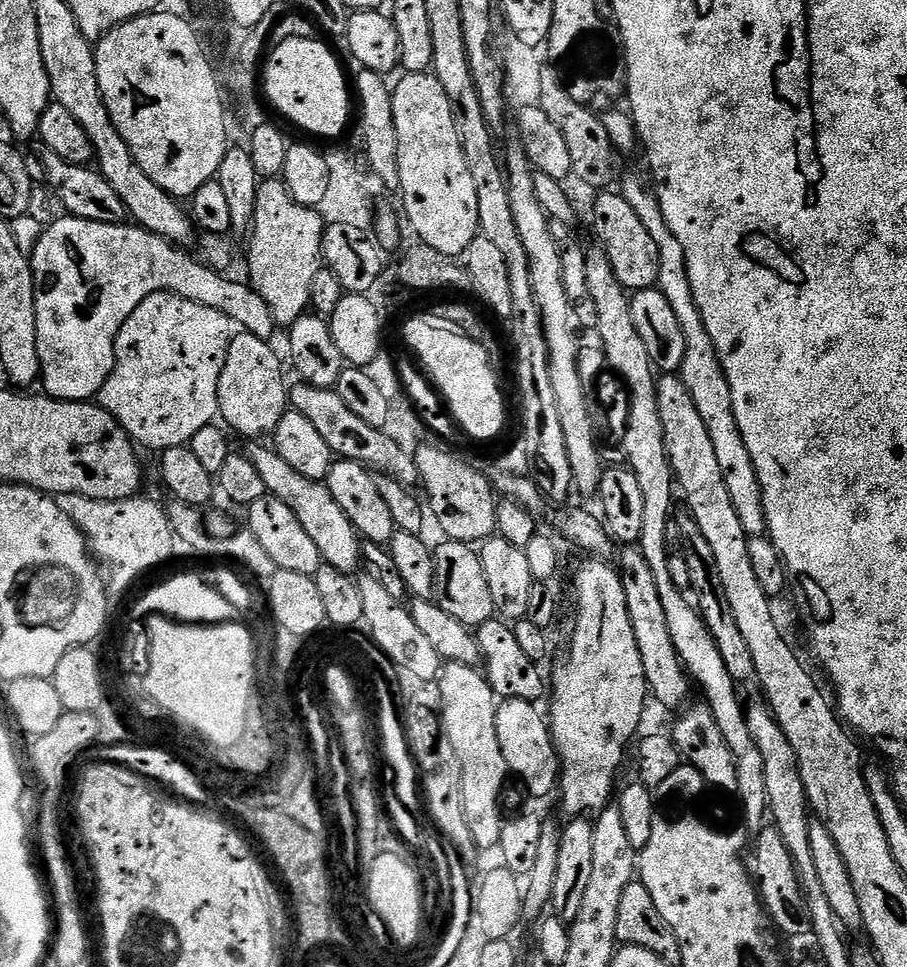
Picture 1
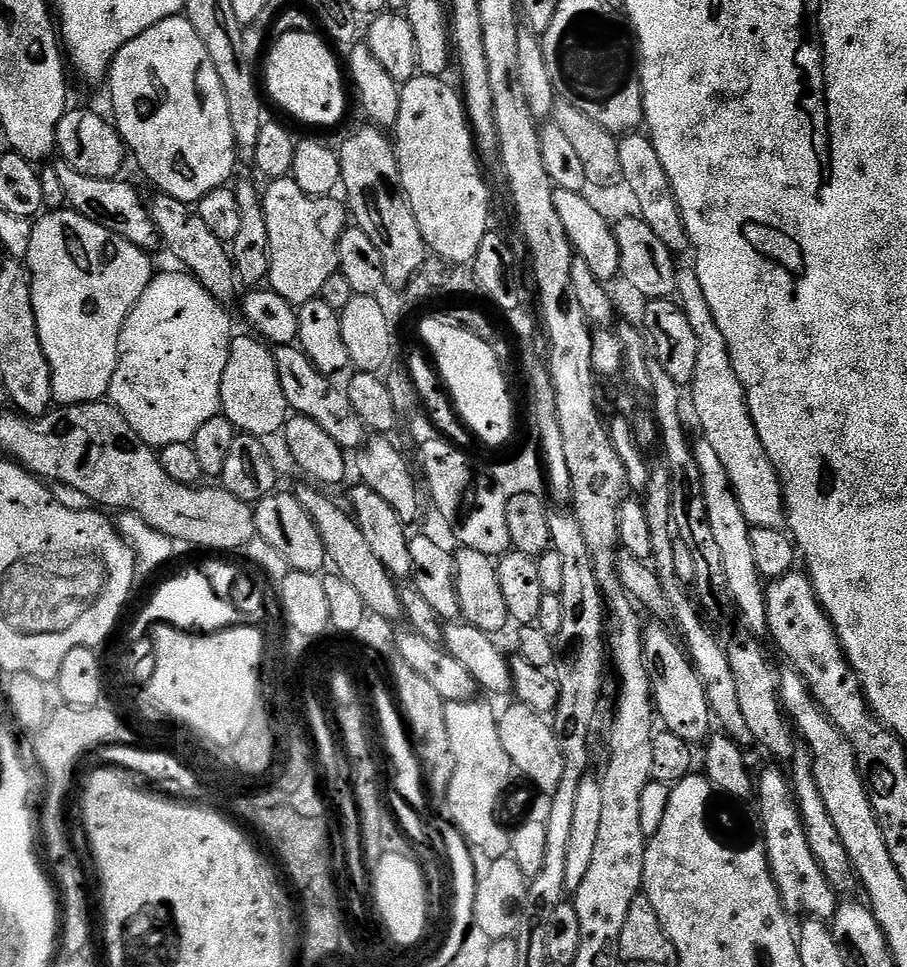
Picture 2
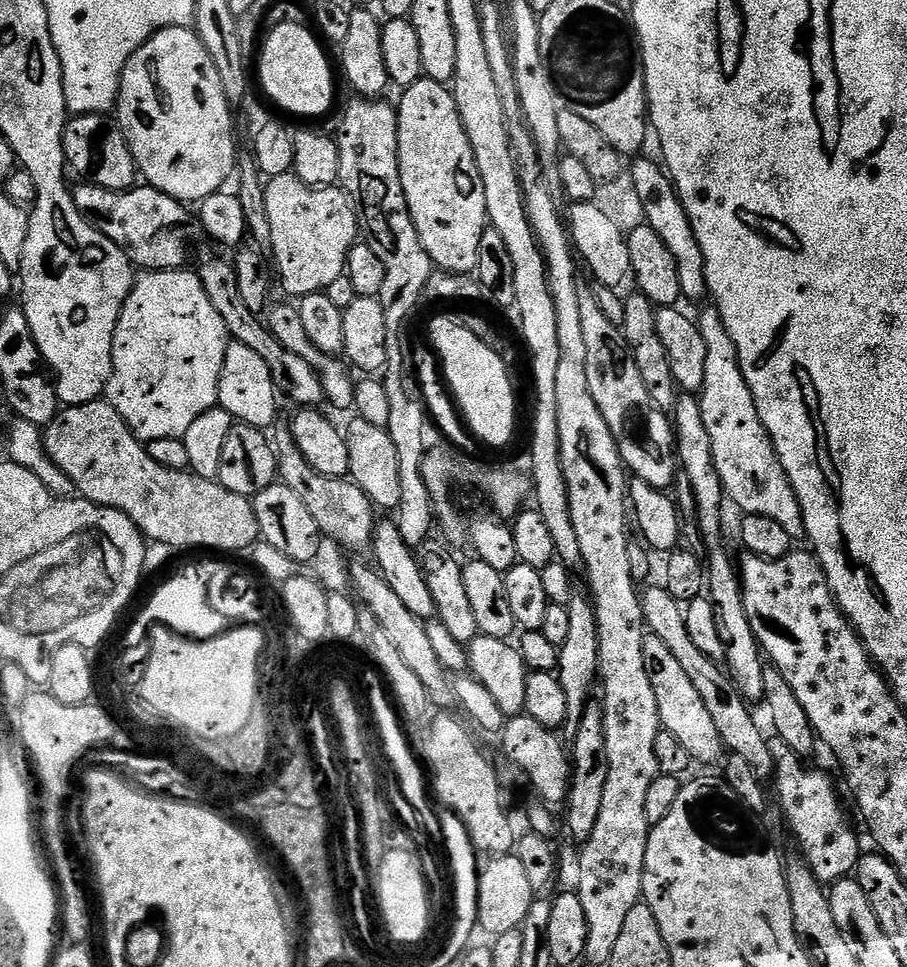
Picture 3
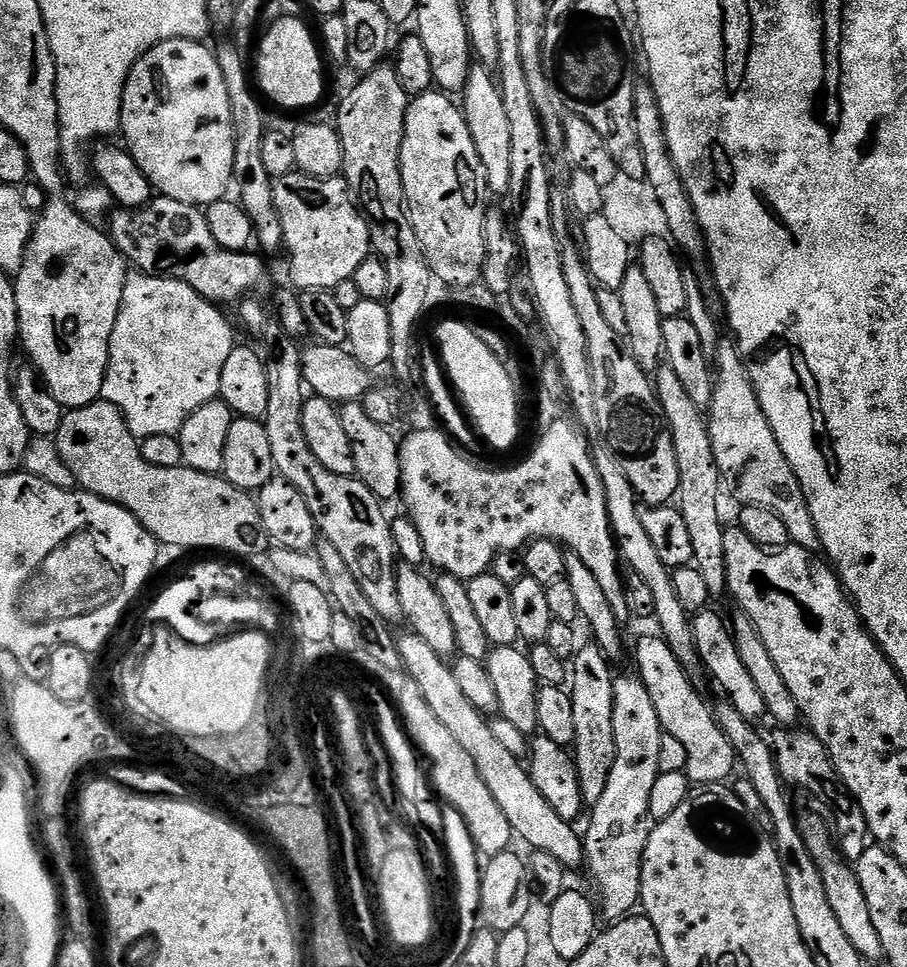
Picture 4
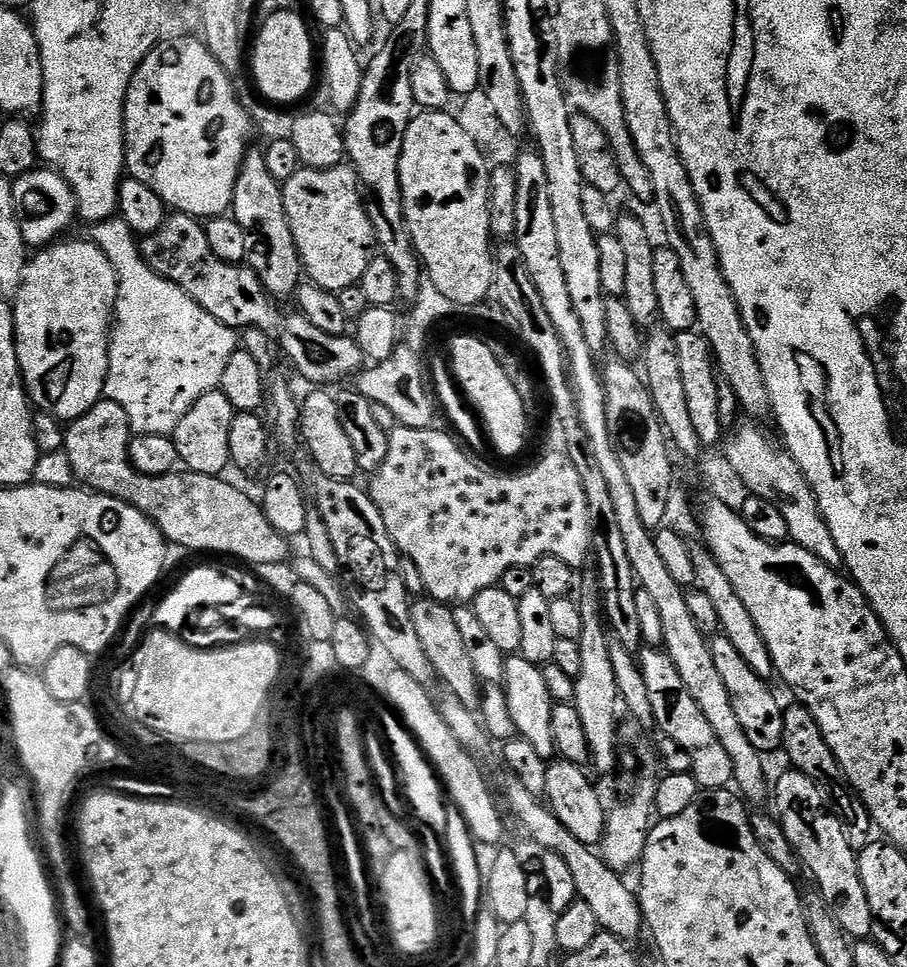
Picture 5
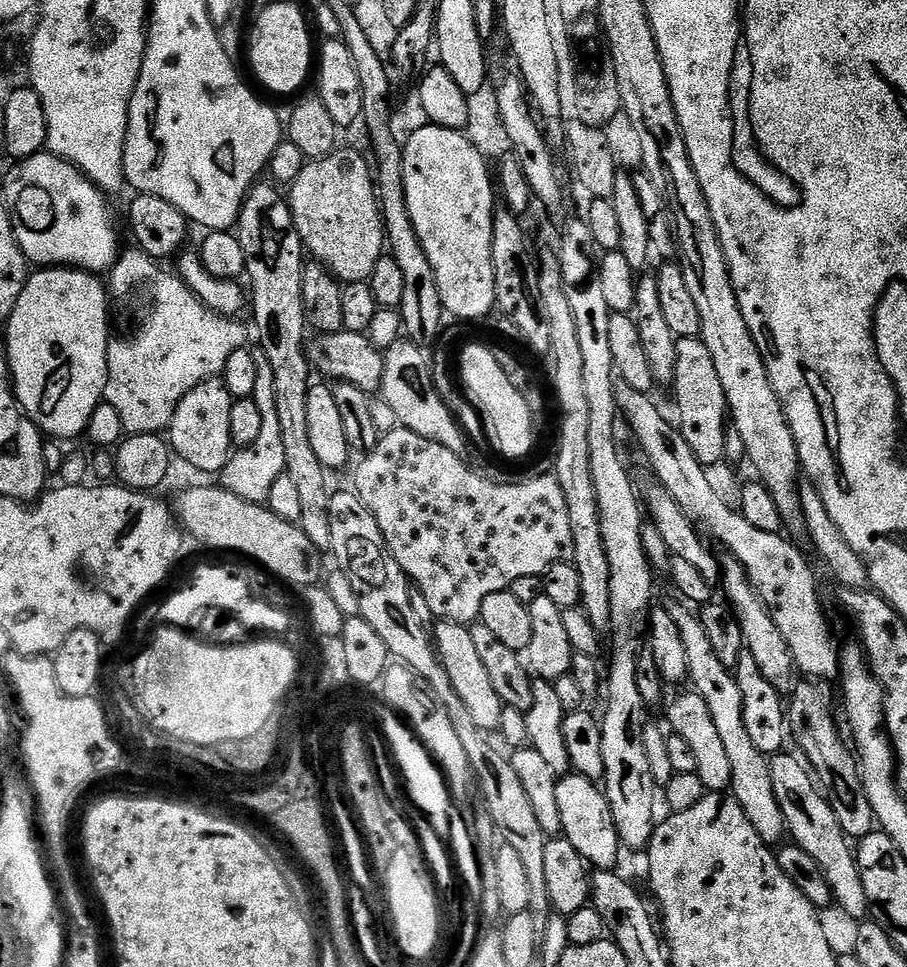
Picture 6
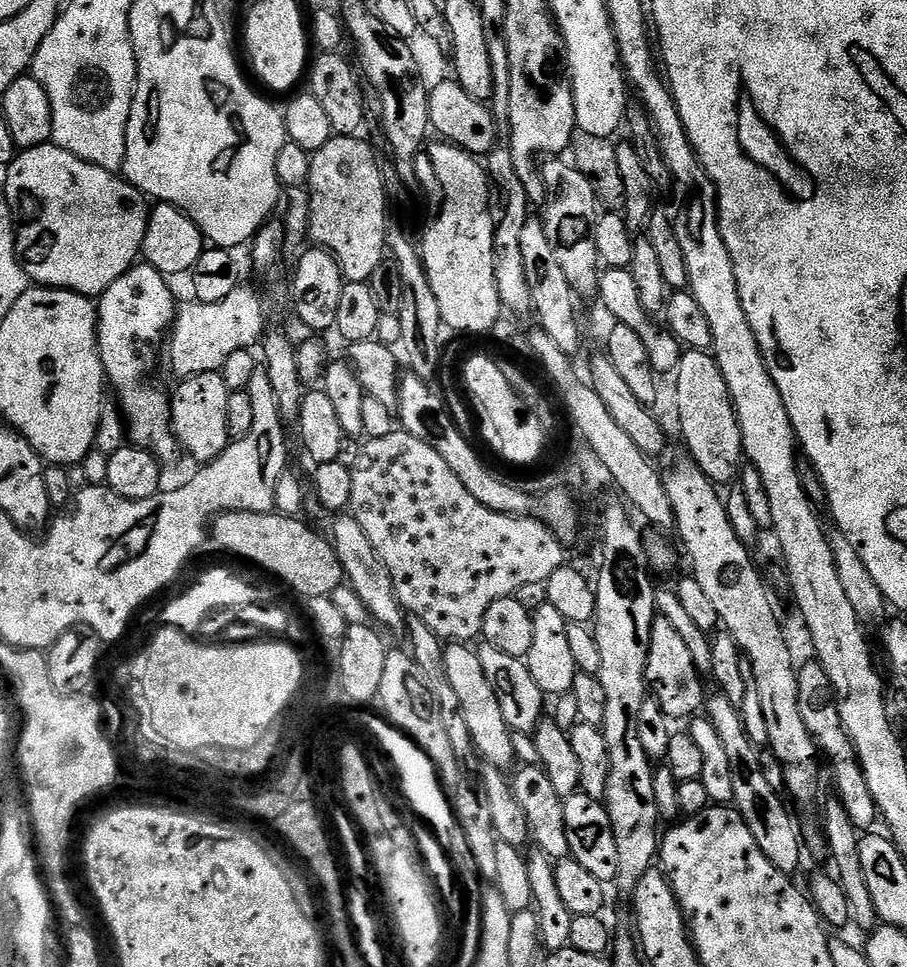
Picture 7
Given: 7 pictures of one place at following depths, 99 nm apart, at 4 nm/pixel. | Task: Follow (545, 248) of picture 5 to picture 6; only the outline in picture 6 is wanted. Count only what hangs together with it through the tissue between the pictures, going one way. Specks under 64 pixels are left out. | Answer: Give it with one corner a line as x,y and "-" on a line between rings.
683,603
680,604
668,604
666,609
676,624
682,650
685,651
687,683
691,691
698,693
702,698
714,722
714,730
718,730
718,739
726,749
726,759
730,762
732,779
730,794
738,802
738,806
742,806
742,814
750,818
750,826
758,830
758,838
762,838
769,846
779,845
781,843
779,840
785,839
786,829
782,810
778,810
778,798
774,798
774,785
770,783
769,757
764,756
763,750
760,749
763,747
754,738
750,738
750,730
746,730
744,699
741,697
733,673
713,654
710,638
706,638
706,630
700,625
699,619
693,613
691,616
687,612
689,609

